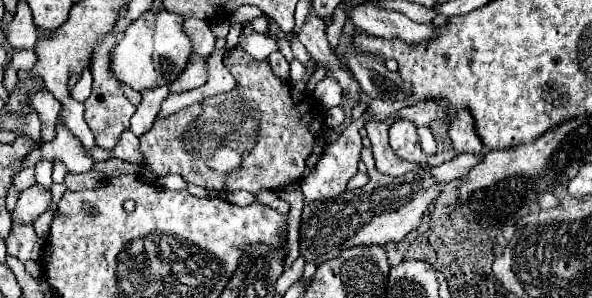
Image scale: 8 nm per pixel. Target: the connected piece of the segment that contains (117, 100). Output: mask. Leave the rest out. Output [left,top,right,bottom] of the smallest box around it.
[84,30,136,150]

